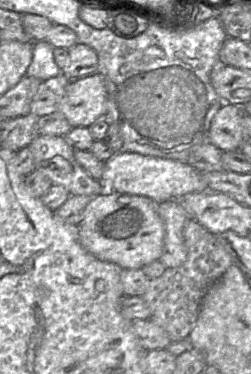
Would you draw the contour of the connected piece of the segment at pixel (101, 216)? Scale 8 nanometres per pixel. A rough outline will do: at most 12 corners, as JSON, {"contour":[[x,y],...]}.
{"contour":[[107,190],[78,224],[82,247],[121,269],[159,260],[159,203]]}

